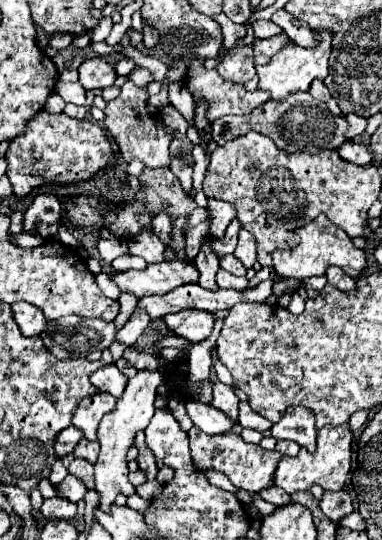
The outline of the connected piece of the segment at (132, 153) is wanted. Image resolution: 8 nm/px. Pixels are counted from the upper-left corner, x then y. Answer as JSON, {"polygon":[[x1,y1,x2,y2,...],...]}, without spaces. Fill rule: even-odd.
{"polygon":[[126,81,122,85,122,93,108,101,104,113,104,123,102,127,112,135,112,139,118,145,120,157,124,161,132,161,132,159,140,159,146,167,168,167,170,165,170,155,168,155,168,145,172,141,172,137,176,135,176,131,172,127,168,127,160,113,150,115,148,107,148,87,138,87,132,81]]}

